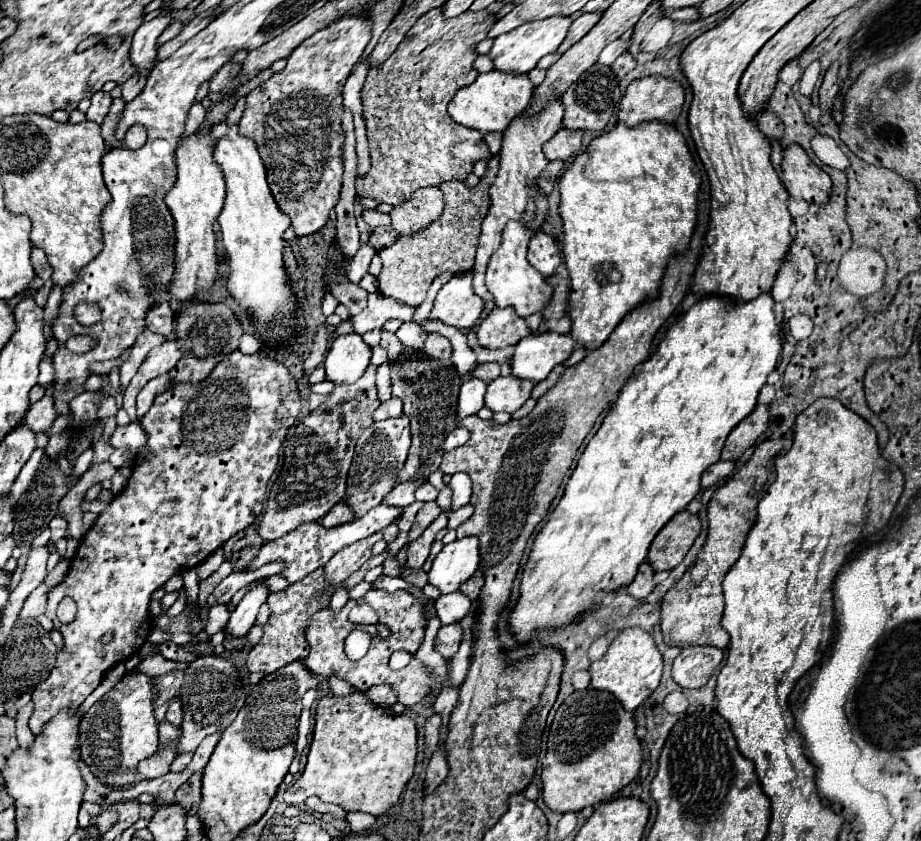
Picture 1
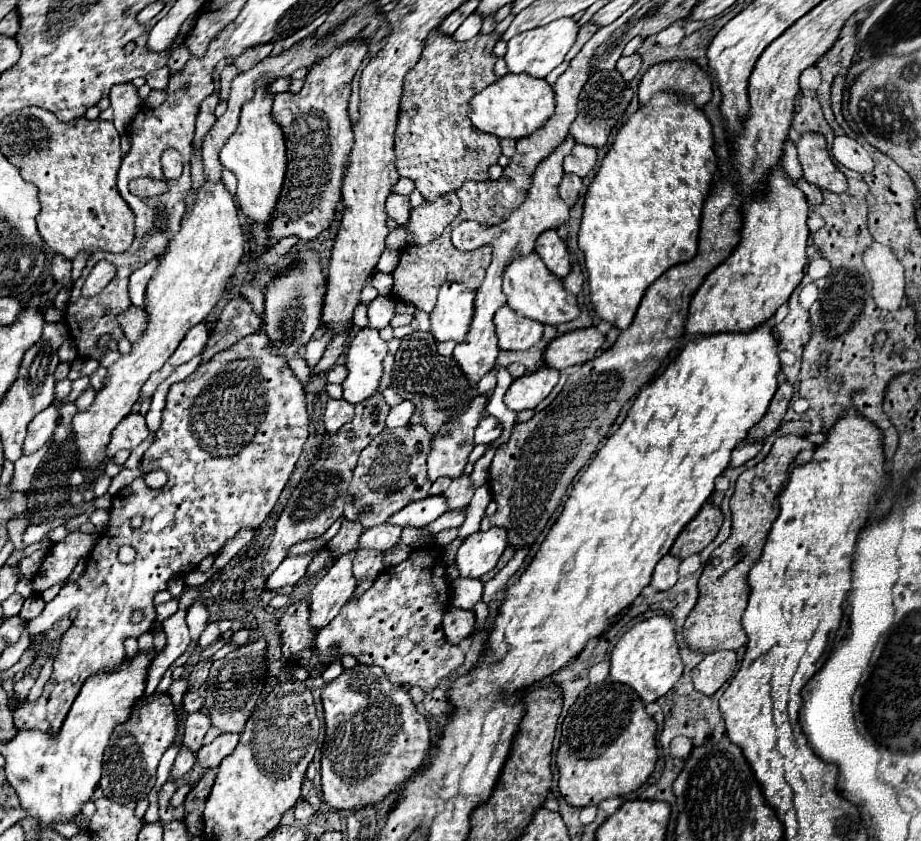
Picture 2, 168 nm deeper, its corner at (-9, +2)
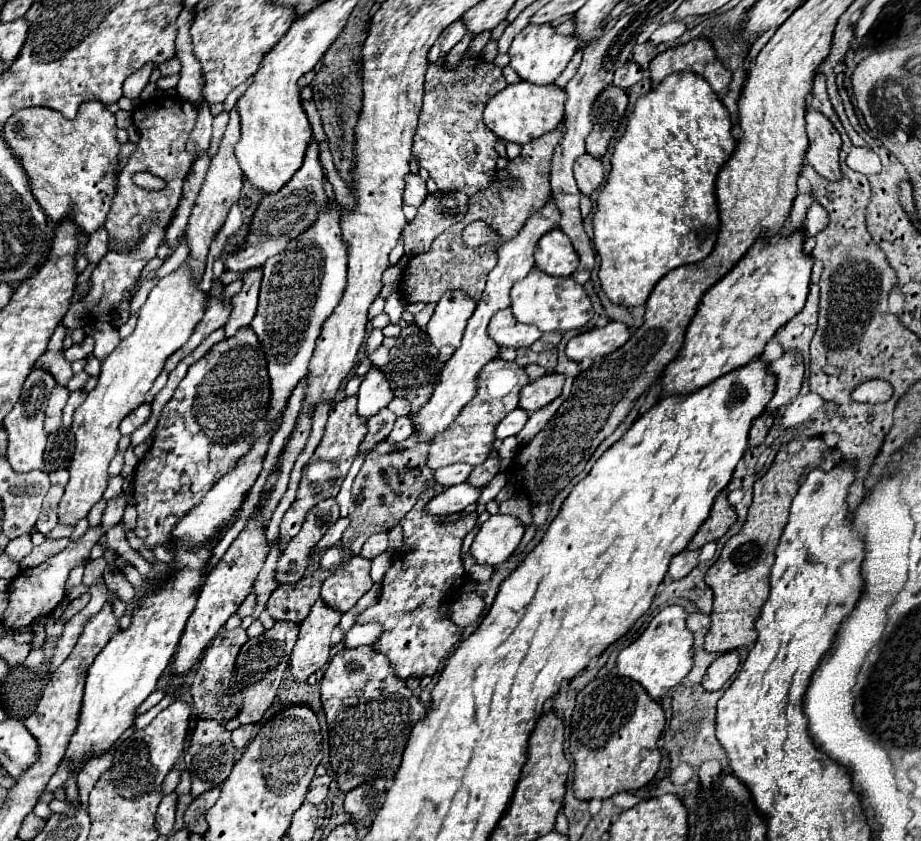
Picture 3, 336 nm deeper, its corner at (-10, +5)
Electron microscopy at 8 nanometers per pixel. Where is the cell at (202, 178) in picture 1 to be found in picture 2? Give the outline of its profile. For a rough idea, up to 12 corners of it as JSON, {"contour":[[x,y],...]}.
{"contour":[[204,181],[148,283],[148,327],[72,419],[86,481],[144,381],[212,311],[244,253]]}

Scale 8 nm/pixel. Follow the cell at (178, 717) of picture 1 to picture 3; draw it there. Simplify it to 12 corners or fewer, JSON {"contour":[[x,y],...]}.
{"contour":[[199,720],[185,752],[197,798],[235,766],[231,732]]}

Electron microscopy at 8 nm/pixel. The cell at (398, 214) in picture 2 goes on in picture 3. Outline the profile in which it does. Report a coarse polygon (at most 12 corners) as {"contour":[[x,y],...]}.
{"contour":[[419,174],[405,176],[403,202],[417,208],[427,196]]}

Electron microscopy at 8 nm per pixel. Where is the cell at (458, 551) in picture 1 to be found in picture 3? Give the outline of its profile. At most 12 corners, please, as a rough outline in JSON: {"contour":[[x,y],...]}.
{"contour":[[507,514],[491,516],[471,554],[497,566],[515,552],[525,526]]}

